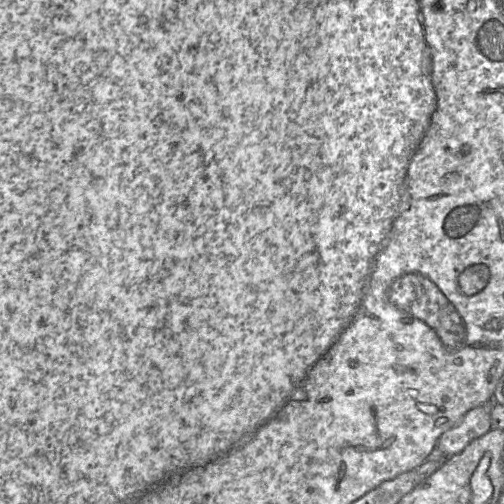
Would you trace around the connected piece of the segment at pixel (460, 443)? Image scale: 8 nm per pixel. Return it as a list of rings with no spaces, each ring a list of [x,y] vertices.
[[[491,400],[469,410],[456,426],[439,437],[436,446],[447,457],[451,457],[491,430],[490,412],[493,403]]]

